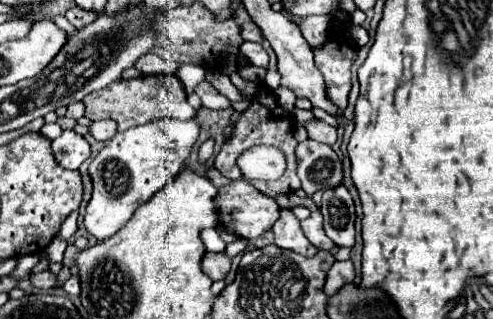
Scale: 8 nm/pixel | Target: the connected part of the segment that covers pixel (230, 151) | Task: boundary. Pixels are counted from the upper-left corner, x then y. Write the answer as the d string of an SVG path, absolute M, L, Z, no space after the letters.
M229 142L229 144L223 146L221 152L217 154L217 158L215 158L215 168L217 168L223 176L227 176L227 178L231 178L231 180L241 178L243 174L241 174L239 166L237 166L237 158L239 158L243 152L245 152L245 150L235 148L235 146L231 146L231 142Z

